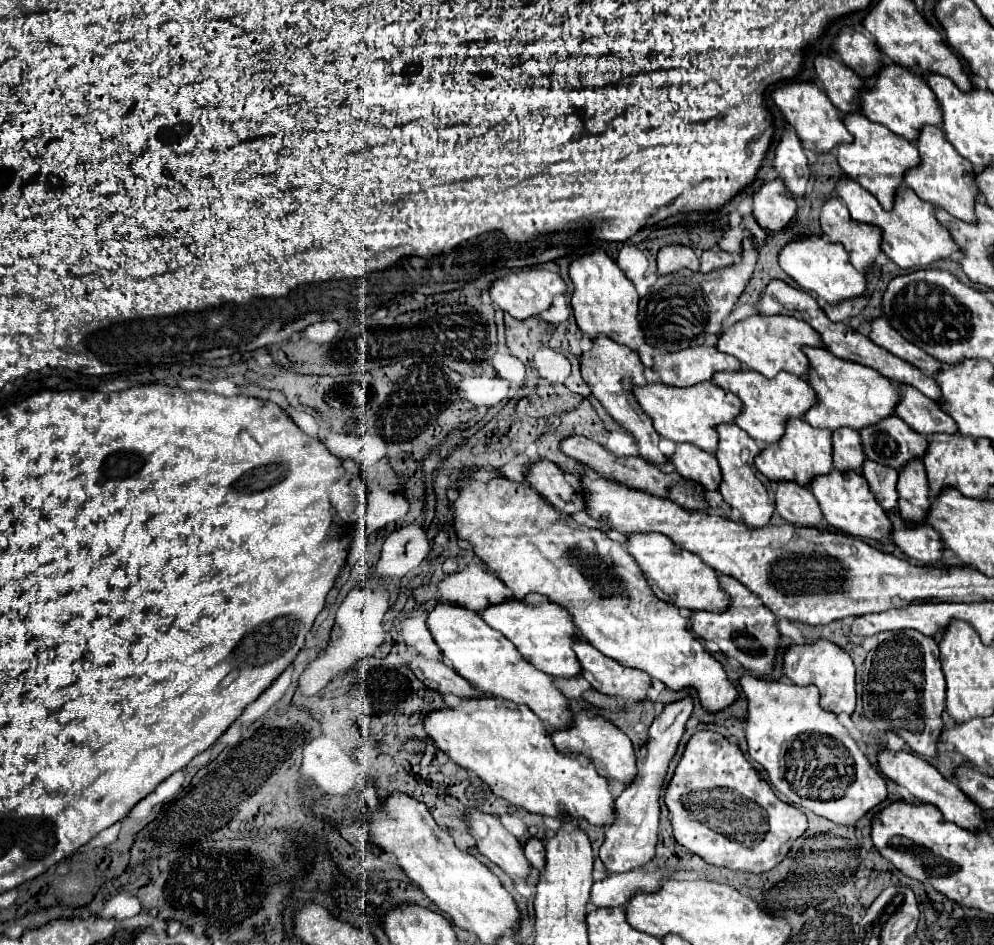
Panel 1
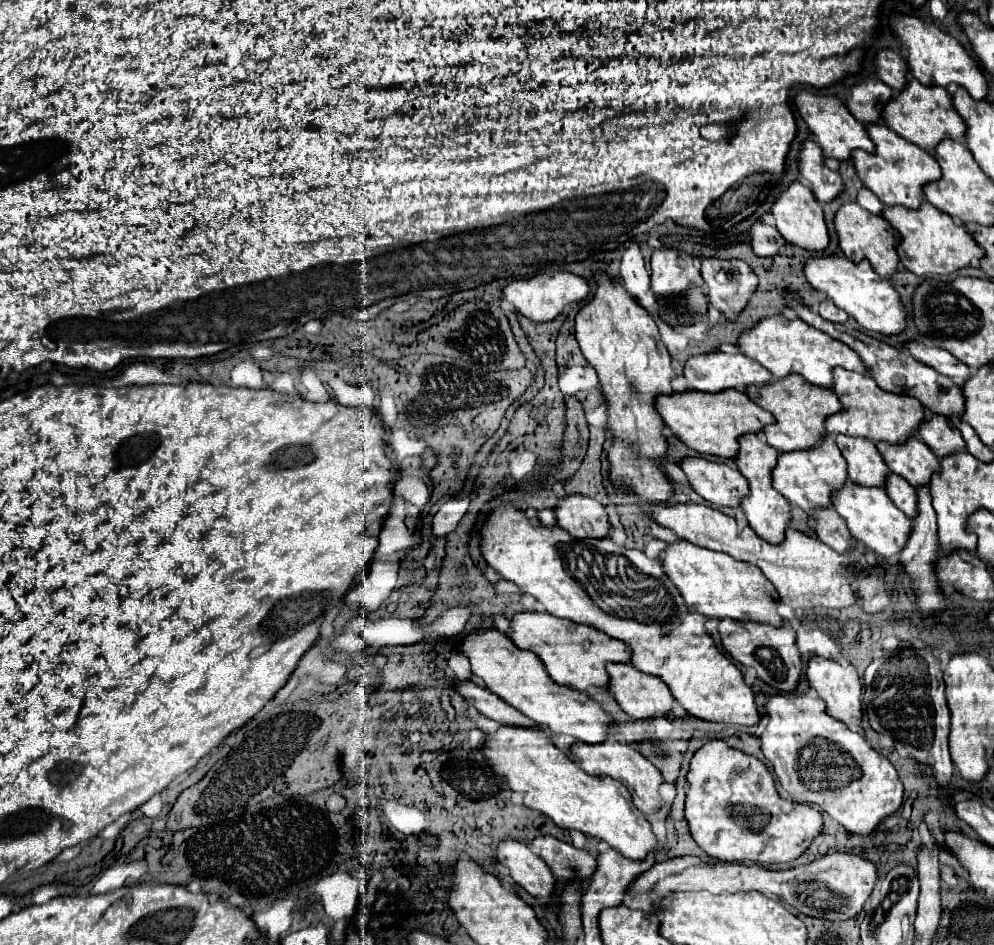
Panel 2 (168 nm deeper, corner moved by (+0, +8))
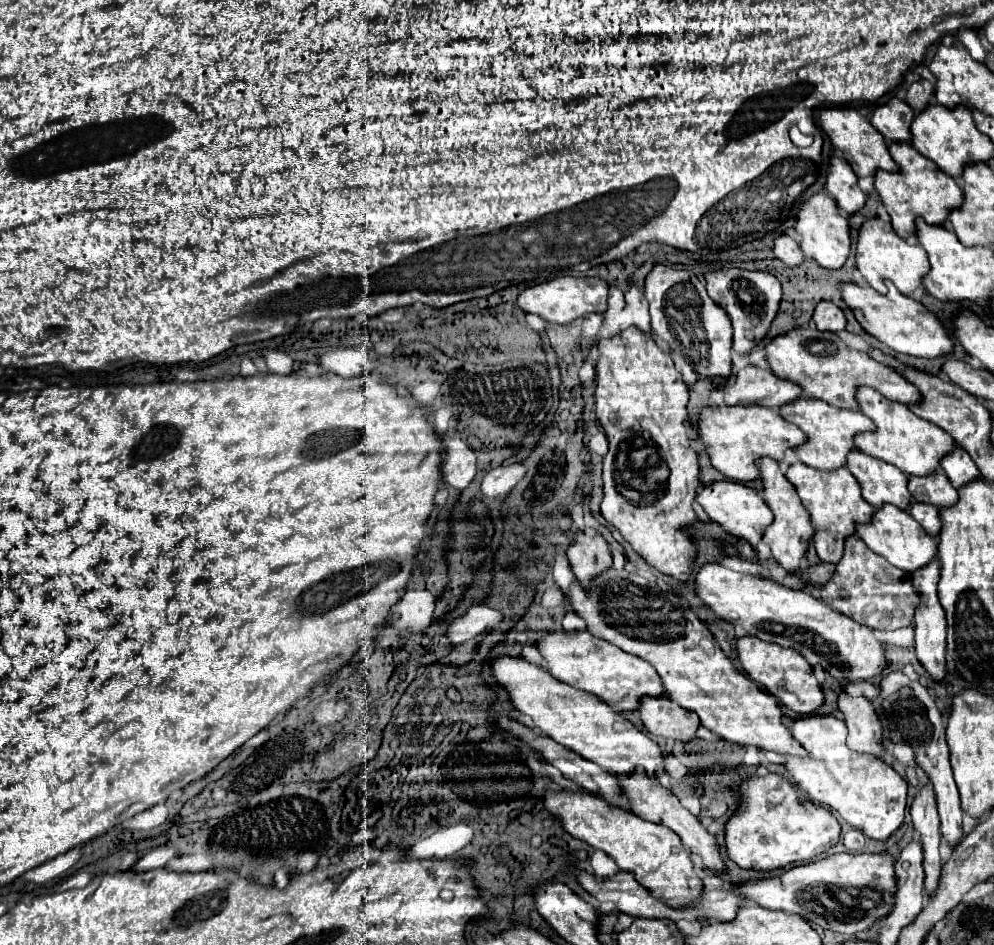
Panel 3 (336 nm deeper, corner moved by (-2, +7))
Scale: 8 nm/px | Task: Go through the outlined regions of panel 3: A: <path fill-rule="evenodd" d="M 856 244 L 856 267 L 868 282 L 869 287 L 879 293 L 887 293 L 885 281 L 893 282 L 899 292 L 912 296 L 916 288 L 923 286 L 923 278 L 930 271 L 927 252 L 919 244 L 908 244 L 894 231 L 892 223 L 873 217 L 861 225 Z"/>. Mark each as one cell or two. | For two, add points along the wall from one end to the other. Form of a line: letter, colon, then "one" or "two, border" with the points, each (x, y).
A: one

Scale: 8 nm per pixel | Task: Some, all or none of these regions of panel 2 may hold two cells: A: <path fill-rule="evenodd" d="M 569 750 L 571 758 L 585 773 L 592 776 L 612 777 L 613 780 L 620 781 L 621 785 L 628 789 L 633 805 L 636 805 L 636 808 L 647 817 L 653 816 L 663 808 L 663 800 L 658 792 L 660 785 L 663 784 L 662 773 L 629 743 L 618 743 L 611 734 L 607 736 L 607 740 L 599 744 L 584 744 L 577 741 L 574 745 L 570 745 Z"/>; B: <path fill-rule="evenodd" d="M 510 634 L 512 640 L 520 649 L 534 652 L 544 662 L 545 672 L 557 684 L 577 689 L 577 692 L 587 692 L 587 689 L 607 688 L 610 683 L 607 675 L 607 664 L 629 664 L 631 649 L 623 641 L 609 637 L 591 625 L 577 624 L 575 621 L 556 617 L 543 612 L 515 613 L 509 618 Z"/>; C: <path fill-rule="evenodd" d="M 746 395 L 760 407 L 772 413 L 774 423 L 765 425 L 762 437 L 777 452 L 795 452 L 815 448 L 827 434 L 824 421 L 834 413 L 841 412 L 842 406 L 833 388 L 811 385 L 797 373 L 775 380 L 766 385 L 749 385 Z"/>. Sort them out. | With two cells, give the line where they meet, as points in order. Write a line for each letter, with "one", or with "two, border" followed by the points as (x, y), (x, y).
A: one
B: one
C: one

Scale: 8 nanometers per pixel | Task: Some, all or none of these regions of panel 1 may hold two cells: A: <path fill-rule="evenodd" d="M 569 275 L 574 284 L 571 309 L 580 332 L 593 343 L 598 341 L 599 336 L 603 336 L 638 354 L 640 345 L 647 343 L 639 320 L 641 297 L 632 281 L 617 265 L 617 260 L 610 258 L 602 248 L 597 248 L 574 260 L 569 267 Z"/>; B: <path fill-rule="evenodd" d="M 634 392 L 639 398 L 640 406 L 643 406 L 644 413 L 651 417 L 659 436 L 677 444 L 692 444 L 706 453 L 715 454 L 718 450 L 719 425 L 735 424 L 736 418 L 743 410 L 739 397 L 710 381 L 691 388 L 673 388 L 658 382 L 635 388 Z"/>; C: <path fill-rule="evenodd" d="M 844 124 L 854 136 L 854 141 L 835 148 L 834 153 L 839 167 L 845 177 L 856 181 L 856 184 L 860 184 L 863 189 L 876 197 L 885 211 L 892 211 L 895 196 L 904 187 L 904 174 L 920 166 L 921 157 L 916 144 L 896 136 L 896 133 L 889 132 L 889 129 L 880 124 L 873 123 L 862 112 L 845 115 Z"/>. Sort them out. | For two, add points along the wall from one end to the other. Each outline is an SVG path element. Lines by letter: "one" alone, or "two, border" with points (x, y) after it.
A: one
B: one
C: one

